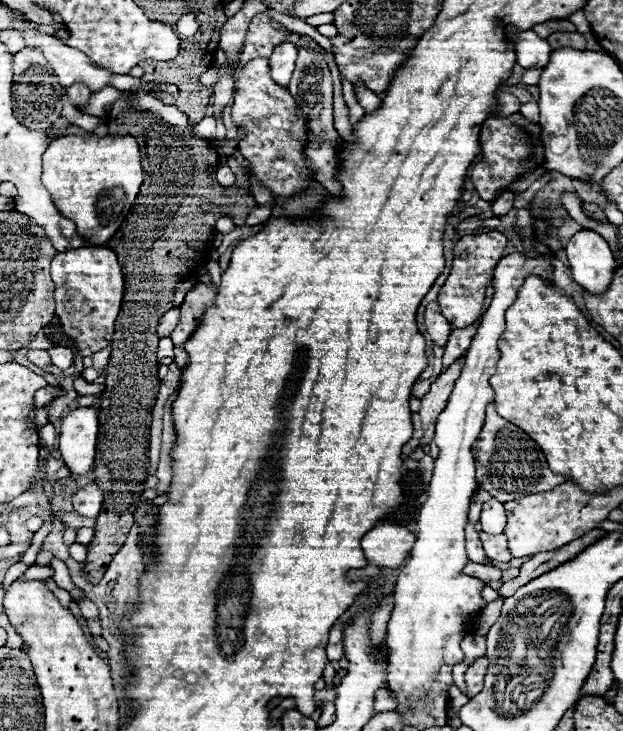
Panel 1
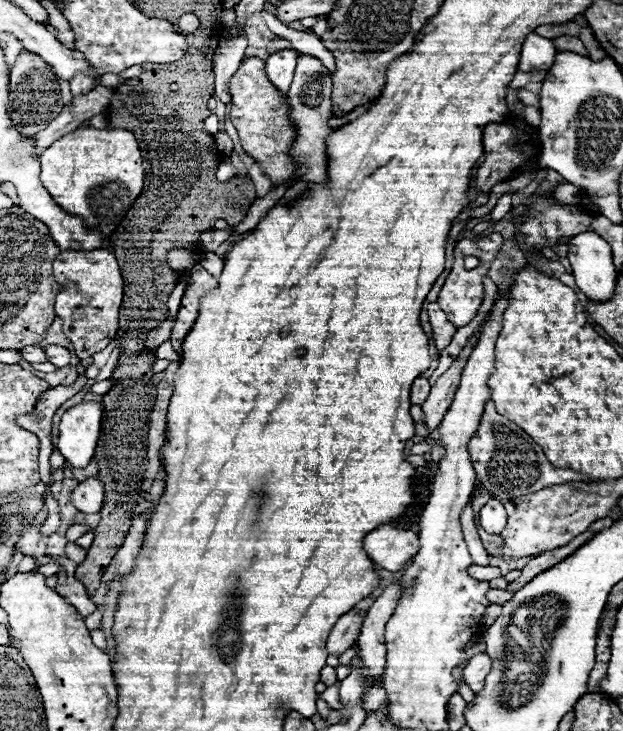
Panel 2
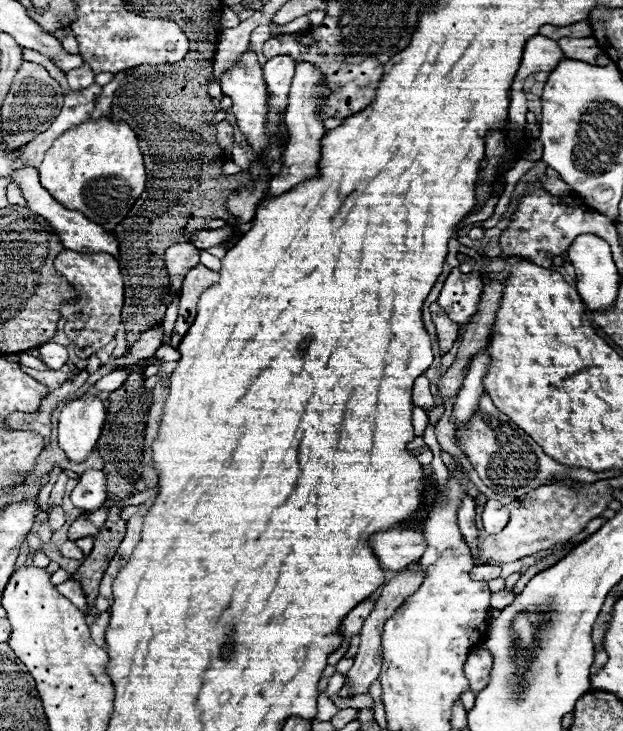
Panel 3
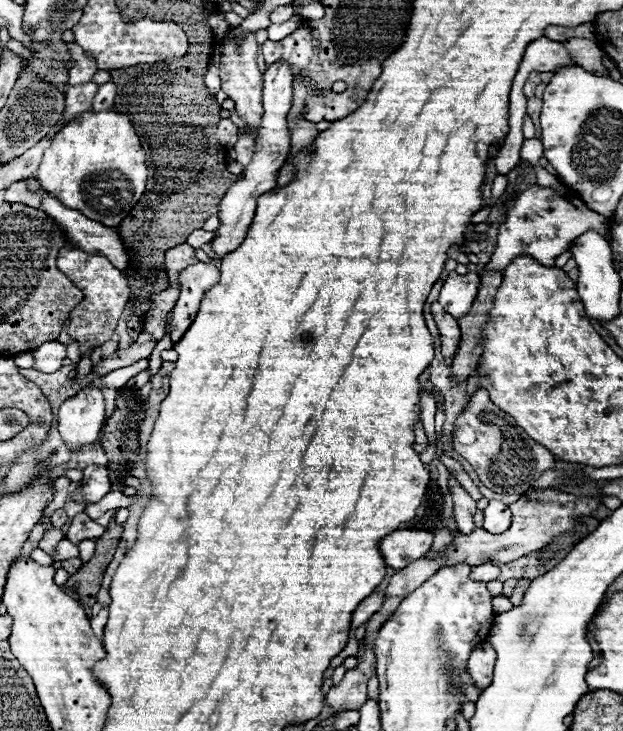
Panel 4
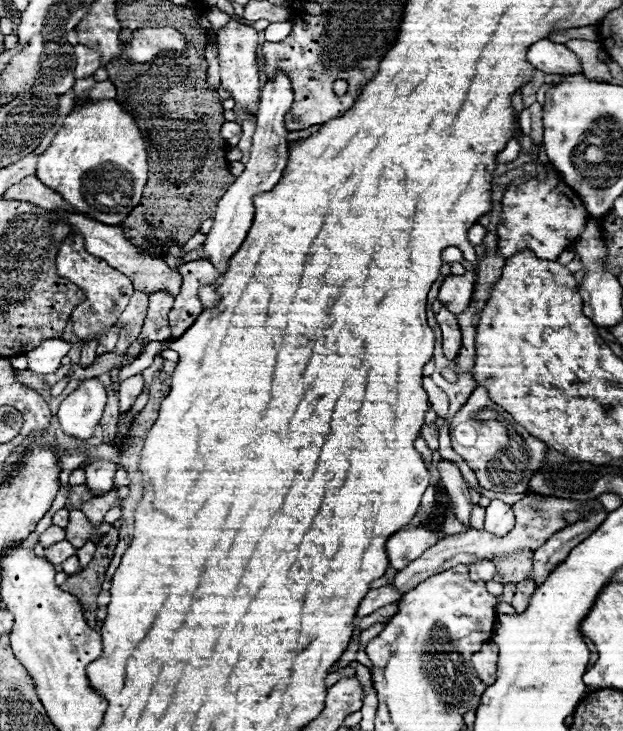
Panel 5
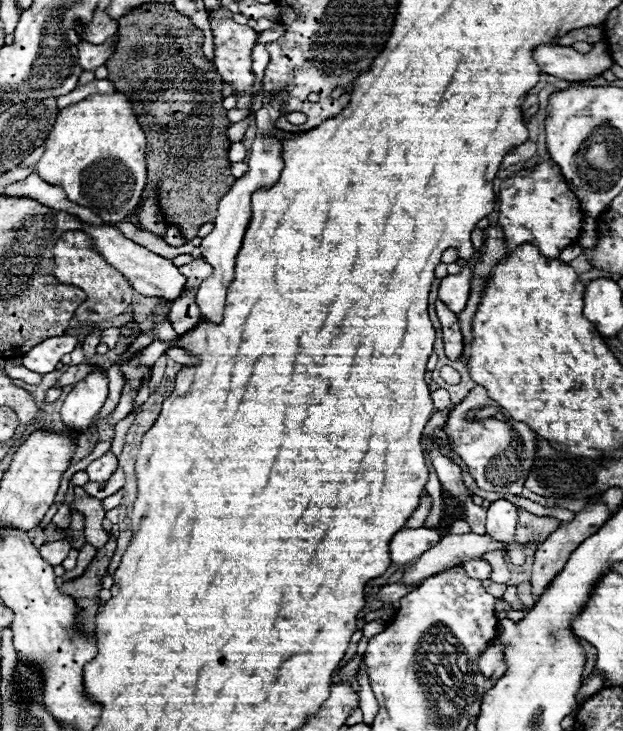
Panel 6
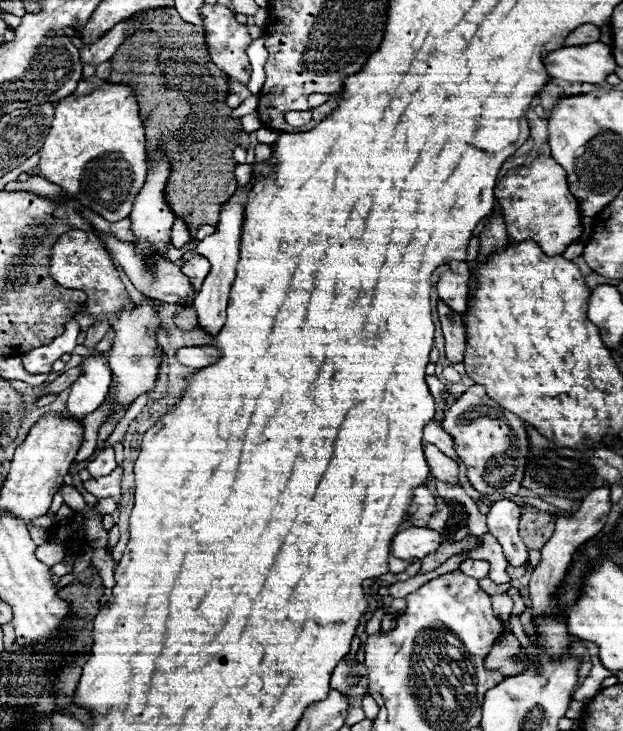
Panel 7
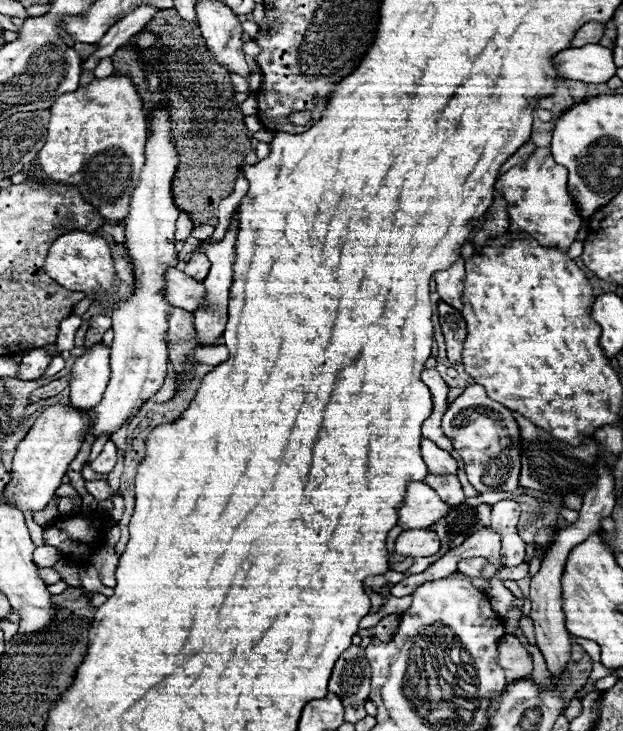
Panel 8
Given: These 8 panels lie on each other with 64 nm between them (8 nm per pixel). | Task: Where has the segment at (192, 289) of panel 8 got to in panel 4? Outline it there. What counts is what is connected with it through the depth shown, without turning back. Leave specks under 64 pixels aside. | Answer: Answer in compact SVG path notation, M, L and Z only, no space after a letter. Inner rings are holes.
M44 196L40 210L50 214L64 228L66 238L72 244L80 246L88 254L106 256L122 272L130 270L128 252L120 240L118 228L96 224L94 220L88 220L82 212L72 212L70 208L64 208L64 204L60 204L52 196Z

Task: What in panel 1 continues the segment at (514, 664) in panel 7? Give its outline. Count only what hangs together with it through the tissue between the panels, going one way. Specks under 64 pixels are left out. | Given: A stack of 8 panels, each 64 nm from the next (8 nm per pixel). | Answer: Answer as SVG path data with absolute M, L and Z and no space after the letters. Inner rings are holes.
M482 656L482 658L476 658L472 662L472 666L466 670L466 686L468 686L468 692L470 692L470 698L476 696L476 692L480 692L482 684L484 684L484 676L486 676L486 670L488 670L488 658Z

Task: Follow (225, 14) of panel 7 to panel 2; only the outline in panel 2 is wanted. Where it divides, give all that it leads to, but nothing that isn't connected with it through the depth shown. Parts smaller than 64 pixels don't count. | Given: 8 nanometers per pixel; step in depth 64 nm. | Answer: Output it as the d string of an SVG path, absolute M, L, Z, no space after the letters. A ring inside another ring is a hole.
M244 58L236 74L228 82L228 92L232 96L230 118L240 134L240 142L248 156L252 156L264 170L264 174L274 182L282 184L292 178L294 160L288 156L288 150L296 138L296 128L288 120L288 100L278 92L264 72L264 60Z

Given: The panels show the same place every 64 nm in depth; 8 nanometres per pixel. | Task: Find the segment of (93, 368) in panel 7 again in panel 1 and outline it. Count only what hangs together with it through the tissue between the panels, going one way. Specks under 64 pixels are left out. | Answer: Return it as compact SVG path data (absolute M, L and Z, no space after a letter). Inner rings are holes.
M76 408L62 416L58 450L72 474L86 474L94 466L98 438L98 410Z

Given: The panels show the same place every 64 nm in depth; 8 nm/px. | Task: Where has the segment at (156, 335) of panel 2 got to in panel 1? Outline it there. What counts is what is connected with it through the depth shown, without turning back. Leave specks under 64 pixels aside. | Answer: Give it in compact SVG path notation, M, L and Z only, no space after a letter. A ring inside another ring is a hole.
M178 308L168 310L168 312L160 318L160 324L158 324L158 330L156 330L156 332L158 332L158 338L168 338L170 332L172 332L172 328L176 328L178 318L180 318L180 310L178 310Z

